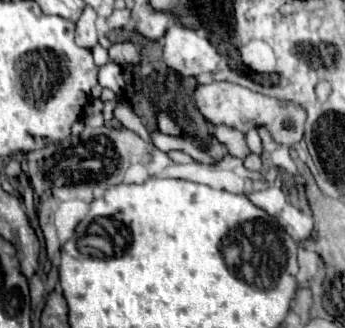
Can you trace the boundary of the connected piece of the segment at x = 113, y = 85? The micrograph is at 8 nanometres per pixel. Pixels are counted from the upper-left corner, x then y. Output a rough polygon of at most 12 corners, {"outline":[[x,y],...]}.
{"outline":[[115,62],[101,66],[99,84],[121,94],[125,80]]}

